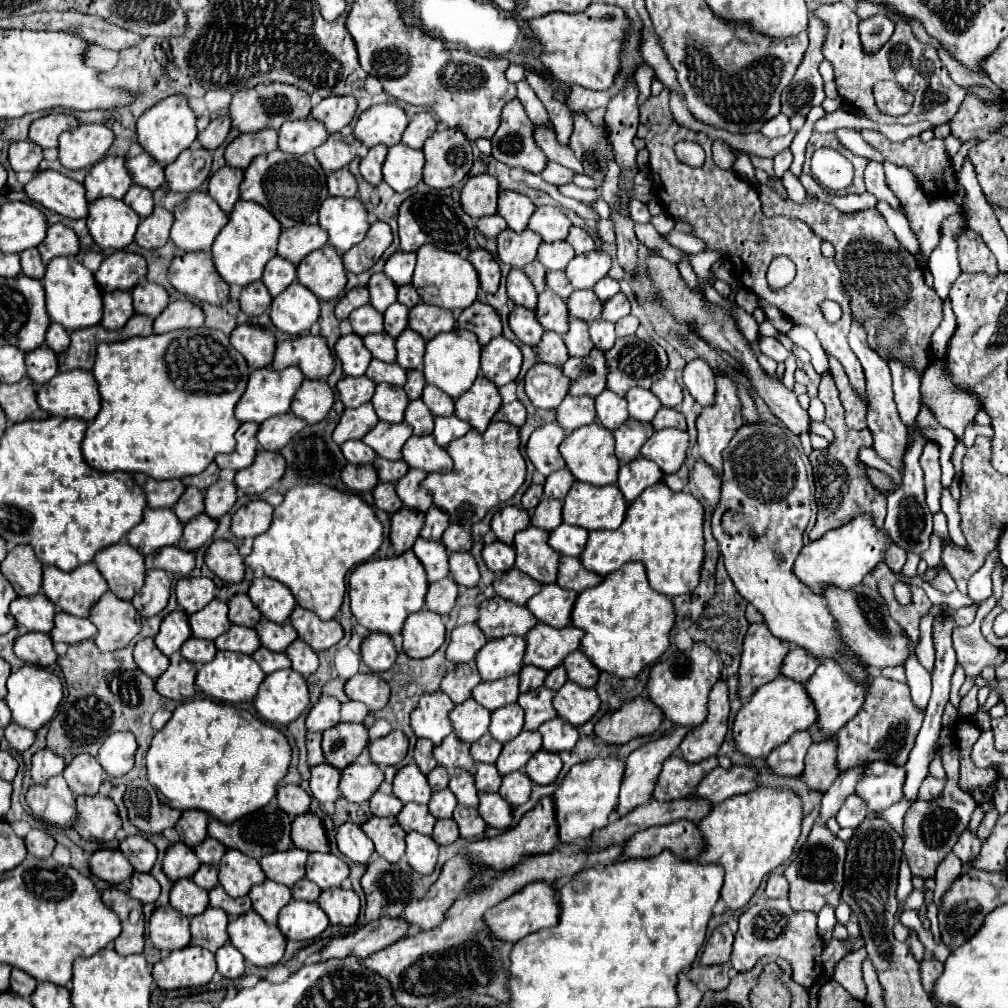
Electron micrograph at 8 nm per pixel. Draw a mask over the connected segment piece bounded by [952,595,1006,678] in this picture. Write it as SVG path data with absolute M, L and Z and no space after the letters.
M992 595L988 600L979 604L974 622L966 628L954 628L952 640L954 640L954 650L958 656L958 664L964 666L966 674L976 678L982 668L986 666L1000 666L1006 658L1002 650L996 650L981 632L981 623L983 618L989 613L997 600Z

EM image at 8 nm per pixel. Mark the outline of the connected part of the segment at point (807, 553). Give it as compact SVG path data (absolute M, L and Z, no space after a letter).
M862 514L854 518L852 522L830 530L820 540L810 542L802 548L800 556L794 562L794 574L804 582L810 590L822 592L826 586L838 586L842 590L848 590L862 582L862 578L884 560L884 554L888 550L888 534L884 530L878 530L870 516Z

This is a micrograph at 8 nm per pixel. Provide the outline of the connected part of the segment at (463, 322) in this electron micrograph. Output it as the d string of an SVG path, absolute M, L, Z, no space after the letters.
M474 302L474 306L468 306L462 310L458 318L458 328L474 332L482 346L486 346L492 338L502 334L500 316L490 304L484 304L484 302Z

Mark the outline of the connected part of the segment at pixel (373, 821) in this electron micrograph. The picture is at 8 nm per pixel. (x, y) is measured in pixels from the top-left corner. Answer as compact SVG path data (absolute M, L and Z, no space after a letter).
M372 816L362 824L362 830L370 836L376 846L376 852L388 862L398 862L404 856L404 836L406 832L400 828L396 818L380 818Z

